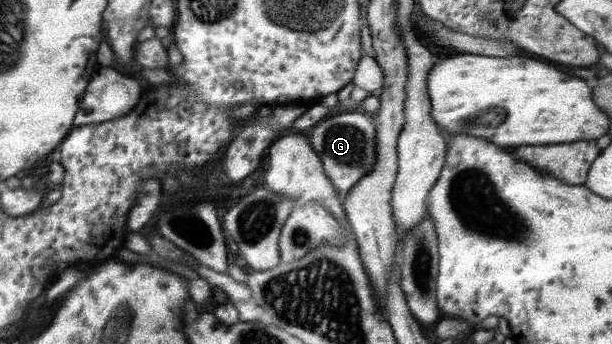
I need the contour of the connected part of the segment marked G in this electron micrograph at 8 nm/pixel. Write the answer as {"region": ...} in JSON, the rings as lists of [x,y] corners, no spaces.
{"region":[[[337,110],[313,126],[309,138],[321,159],[327,179],[338,192],[348,193],[376,161],[376,128],[373,116],[362,110]]]}

